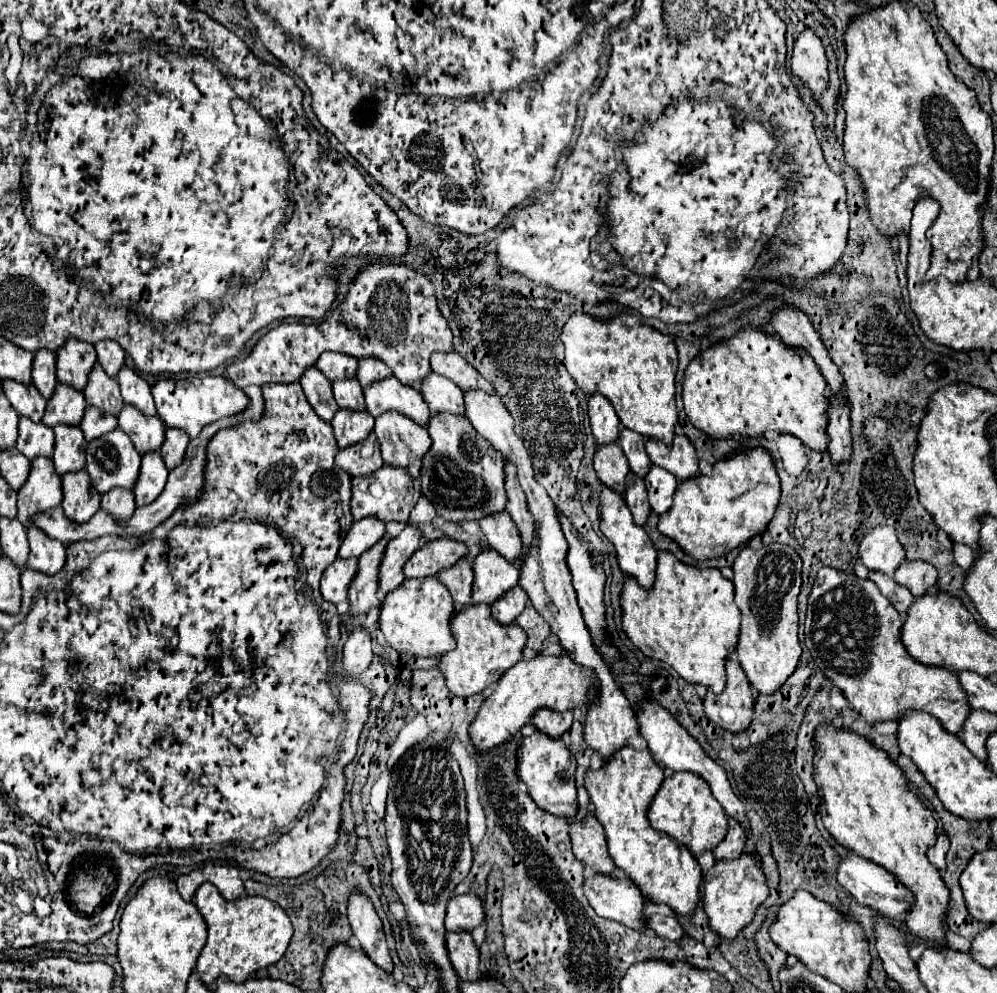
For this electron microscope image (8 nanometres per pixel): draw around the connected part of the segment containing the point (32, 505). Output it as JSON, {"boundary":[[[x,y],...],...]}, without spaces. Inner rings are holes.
{"boundary":[[[40,456],[40,458],[36,458],[32,462],[30,476],[28,476],[26,484],[18,490],[18,520],[20,520],[20,524],[24,528],[30,528],[30,526],[34,526],[32,516],[36,516],[40,512],[46,512],[46,510],[52,510],[52,508],[58,508],[60,504],[62,504],[60,476],[54,470],[54,462],[52,460],[44,460],[44,456]]]}

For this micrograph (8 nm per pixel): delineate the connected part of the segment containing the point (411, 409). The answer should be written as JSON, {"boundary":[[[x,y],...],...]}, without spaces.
{"boundary":[[[394,376],[372,384],[372,388],[364,390],[364,398],[366,398],[366,410],[374,418],[382,416],[384,412],[396,410],[412,418],[416,424],[428,426],[430,410],[422,392],[412,386],[402,384]]]}

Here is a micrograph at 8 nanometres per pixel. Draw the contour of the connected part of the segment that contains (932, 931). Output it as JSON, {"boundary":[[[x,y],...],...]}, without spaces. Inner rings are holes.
{"boundary":[[[820,724],[814,732],[814,780],[822,798],[822,822],[826,830],[836,838],[838,844],[858,852],[860,856],[884,866],[894,872],[902,884],[914,892],[916,902],[906,916],[906,926],[910,932],[924,940],[934,940],[944,946],[944,916],[950,900],[950,892],[940,878],[940,870],[934,868],[926,856],[928,848],[936,844],[936,820],[924,802],[912,792],[904,770],[880,748],[868,742],[868,738],[858,736],[852,730],[834,728],[832,724]]]}

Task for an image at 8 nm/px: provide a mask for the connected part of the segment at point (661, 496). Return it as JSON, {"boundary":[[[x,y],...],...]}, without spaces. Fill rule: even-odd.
{"boundary":[[[652,464],[650,472],[646,474],[646,488],[648,488],[648,498],[650,498],[650,506],[656,514],[664,514],[670,506],[672,506],[672,496],[676,490],[676,476],[672,476],[672,472]]]}

